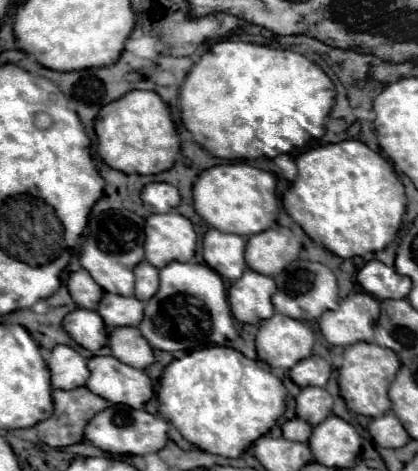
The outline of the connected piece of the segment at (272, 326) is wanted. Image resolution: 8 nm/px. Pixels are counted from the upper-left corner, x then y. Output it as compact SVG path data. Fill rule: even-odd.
M275 313L257 331L257 353L269 367L291 369L297 361L311 357L313 331L297 319Z

